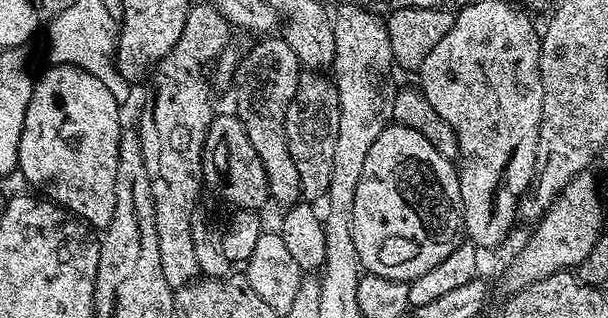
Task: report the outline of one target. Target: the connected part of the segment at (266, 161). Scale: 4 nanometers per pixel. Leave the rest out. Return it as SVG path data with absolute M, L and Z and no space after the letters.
M277 40L251 47L249 55L238 61L233 76L233 86L237 90L235 113L266 170L269 198L273 202L282 202L282 207L285 208L294 205L302 197L299 172L295 172L291 152L287 152L285 143L285 109L295 96L297 77L302 73L303 67L297 61L293 49L285 41Z

